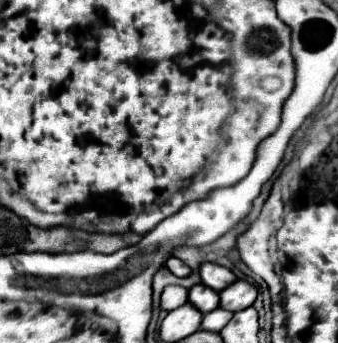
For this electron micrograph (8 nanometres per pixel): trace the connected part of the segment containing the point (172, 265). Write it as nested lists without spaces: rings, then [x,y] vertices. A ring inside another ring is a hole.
[[[171,257],[165,265],[167,265],[169,271],[171,271],[173,275],[177,275],[177,277],[187,277],[187,275],[191,273],[191,269],[189,269],[181,259],[177,259],[177,257]]]

